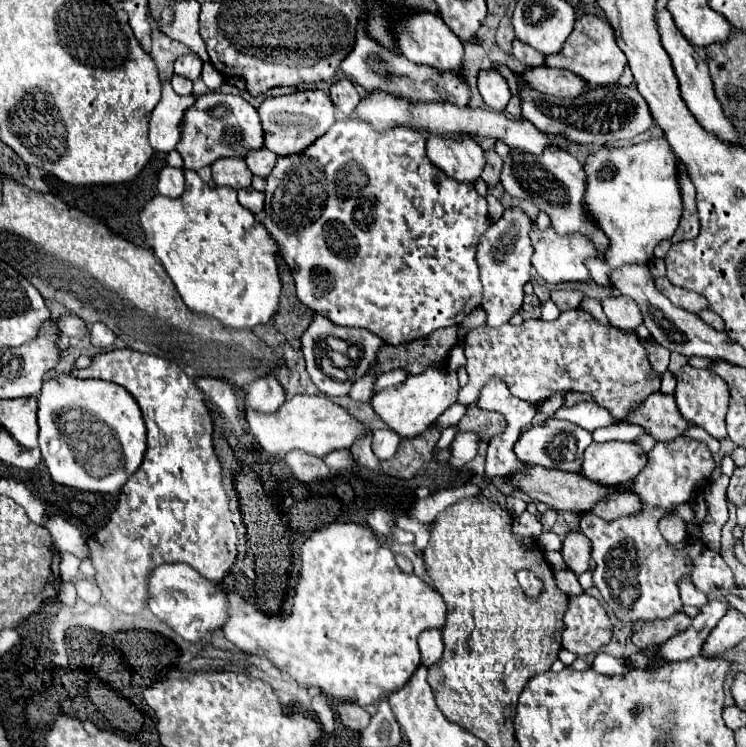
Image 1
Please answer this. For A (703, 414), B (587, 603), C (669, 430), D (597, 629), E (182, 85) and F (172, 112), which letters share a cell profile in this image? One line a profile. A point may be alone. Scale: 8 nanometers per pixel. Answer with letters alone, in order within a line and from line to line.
A
B D
C
E
F

